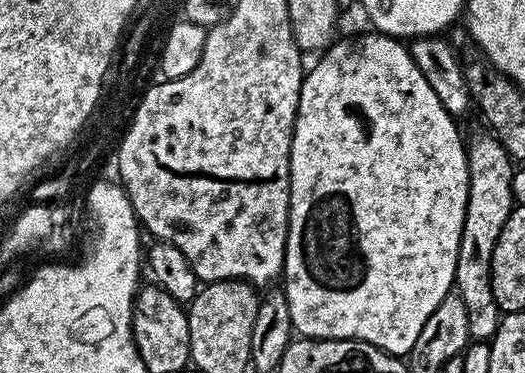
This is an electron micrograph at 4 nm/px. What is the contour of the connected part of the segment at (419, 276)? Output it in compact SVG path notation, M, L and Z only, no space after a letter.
M369 32L363 38L350 38L347 42L335 41L321 55L322 58L314 67L305 71L298 97L298 115L294 118L294 135L290 145L290 223L288 224L288 236L286 237L286 264L284 267L284 289L287 296L288 308L291 310L291 324L303 338L352 338L360 342L367 342L375 346L377 350L384 350L388 354L395 356L409 355L410 350L416 344L424 324L427 323L432 312L436 311L436 306L444 300L446 294L451 293L454 285L454 273L456 272L456 256L460 248L460 236L464 228L464 212L468 204L468 160L466 159L467 143L462 142L462 134L458 131L458 126L452 115L440 104L436 92L432 92L432 84L424 80L424 72L416 68L412 60L409 49L399 39L391 38L377 32Z

